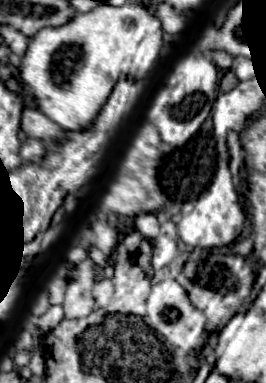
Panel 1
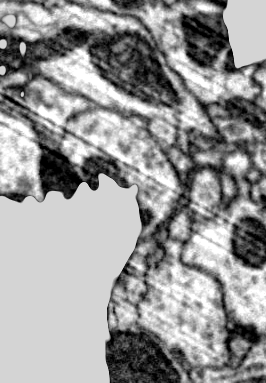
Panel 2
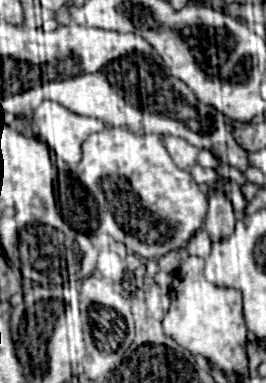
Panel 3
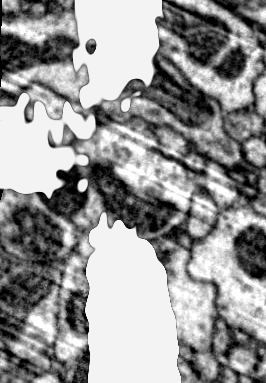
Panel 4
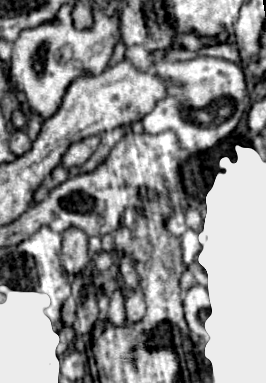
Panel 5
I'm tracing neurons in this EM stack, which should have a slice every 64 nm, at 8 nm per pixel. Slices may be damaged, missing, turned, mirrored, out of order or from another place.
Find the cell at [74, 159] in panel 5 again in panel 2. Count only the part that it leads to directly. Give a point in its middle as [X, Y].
[164, 134]

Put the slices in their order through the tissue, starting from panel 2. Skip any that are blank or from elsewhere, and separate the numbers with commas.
2, 3, 4, 1, 5

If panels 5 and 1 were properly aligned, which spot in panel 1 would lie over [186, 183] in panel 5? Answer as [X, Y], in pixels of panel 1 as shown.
[163, 181]

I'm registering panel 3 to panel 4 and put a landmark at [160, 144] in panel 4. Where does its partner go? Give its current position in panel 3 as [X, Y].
[173, 158]

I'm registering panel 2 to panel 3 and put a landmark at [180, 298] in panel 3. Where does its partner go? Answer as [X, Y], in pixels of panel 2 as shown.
[159, 284]

